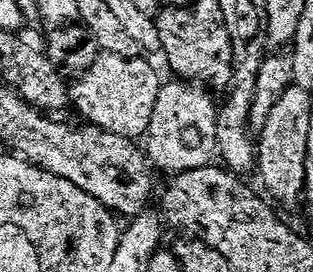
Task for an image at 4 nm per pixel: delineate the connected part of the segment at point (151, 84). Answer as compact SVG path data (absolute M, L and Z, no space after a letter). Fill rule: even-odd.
M99 54L90 69L70 84L70 106L76 107L84 115L82 118L94 127L126 139L143 137L152 116L161 78L145 60L139 58Z

